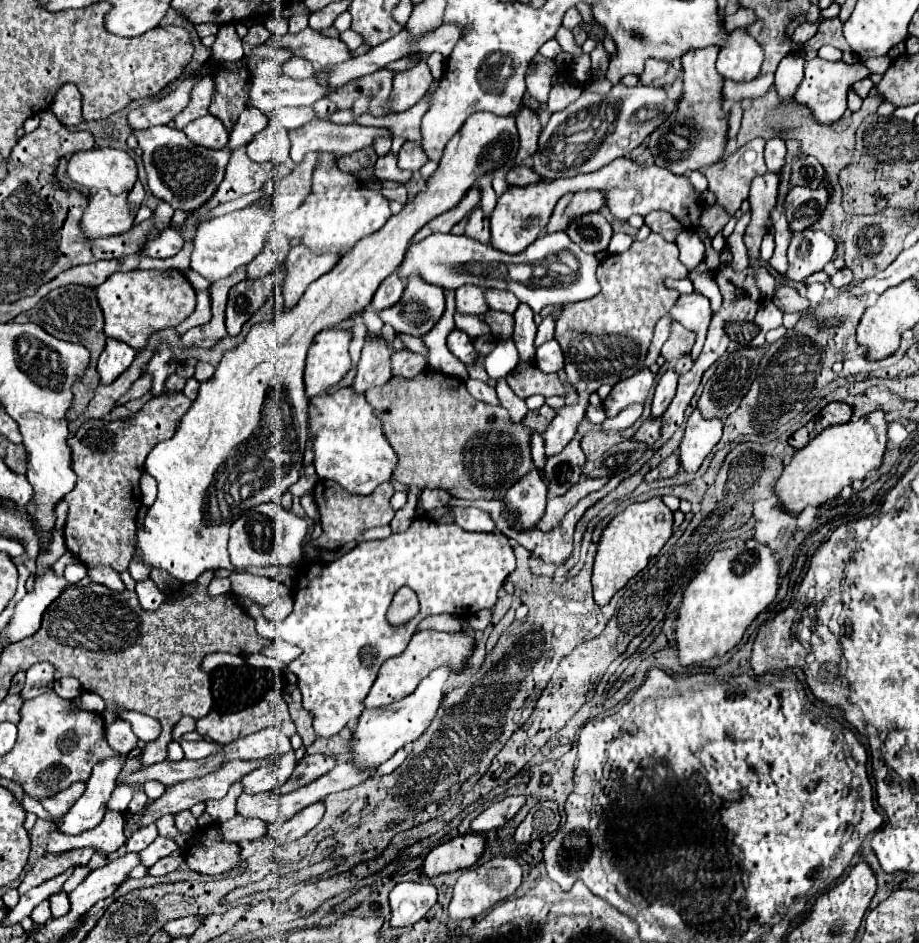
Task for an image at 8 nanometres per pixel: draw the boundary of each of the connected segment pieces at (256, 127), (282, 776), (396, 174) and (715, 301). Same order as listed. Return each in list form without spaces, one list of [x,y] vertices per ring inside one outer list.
[[[248,107],[248,109],[240,115],[238,123],[234,125],[234,129],[232,129],[232,133],[230,133],[228,147],[230,147],[230,149],[238,149],[238,147],[242,147],[242,145],[248,145],[248,143],[252,141],[252,137],[254,137],[258,131],[262,131],[266,125],[268,125],[268,117],[264,117],[262,111],[254,109],[254,107]]]
[[[294,749],[278,757],[278,763],[262,765],[254,771],[250,771],[246,777],[242,777],[244,793],[260,793],[260,791],[274,791],[282,783],[288,781],[294,767],[298,765],[298,759],[294,755]]]
[[[384,155],[376,161],[376,177],[378,179],[392,179],[398,183],[406,183],[410,179],[410,171],[402,171],[396,165],[396,155]]]
[[[700,265],[698,269],[694,269],[694,271],[690,273],[690,279],[694,281],[694,287],[696,287],[702,295],[706,295],[706,297],[710,299],[712,311],[716,311],[716,309],[720,307],[720,303],[722,303],[722,295],[720,295],[718,285],[714,283],[714,279],[712,279],[712,275],[710,275],[710,269],[708,269],[706,265]]]

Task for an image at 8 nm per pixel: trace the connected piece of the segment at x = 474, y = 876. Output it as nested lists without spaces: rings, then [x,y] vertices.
[[[494,857],[484,865],[474,865],[464,869],[464,873],[458,877],[452,893],[452,901],[448,907],[448,917],[450,919],[472,919],[488,909],[492,909],[496,903],[504,901],[506,897],[514,895],[516,889],[522,883],[522,867],[512,859],[512,857]]]

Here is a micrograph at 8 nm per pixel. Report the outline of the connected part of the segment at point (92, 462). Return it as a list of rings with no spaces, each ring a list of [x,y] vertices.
[[[164,391],[152,397],[134,417],[106,421],[88,419],[68,439],[72,449],[72,471],[78,481],[64,497],[68,503],[68,519],[64,525],[66,549],[88,567],[106,565],[122,573],[134,553],[136,517],[142,507],[142,493],[138,481],[144,473],[144,461],[150,449],[174,435],[178,417],[190,407],[184,391]]]

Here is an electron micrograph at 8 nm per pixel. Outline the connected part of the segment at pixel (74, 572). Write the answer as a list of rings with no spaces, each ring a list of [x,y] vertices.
[[[72,563],[64,569],[64,577],[70,583],[80,583],[86,577],[86,567],[82,563]]]

